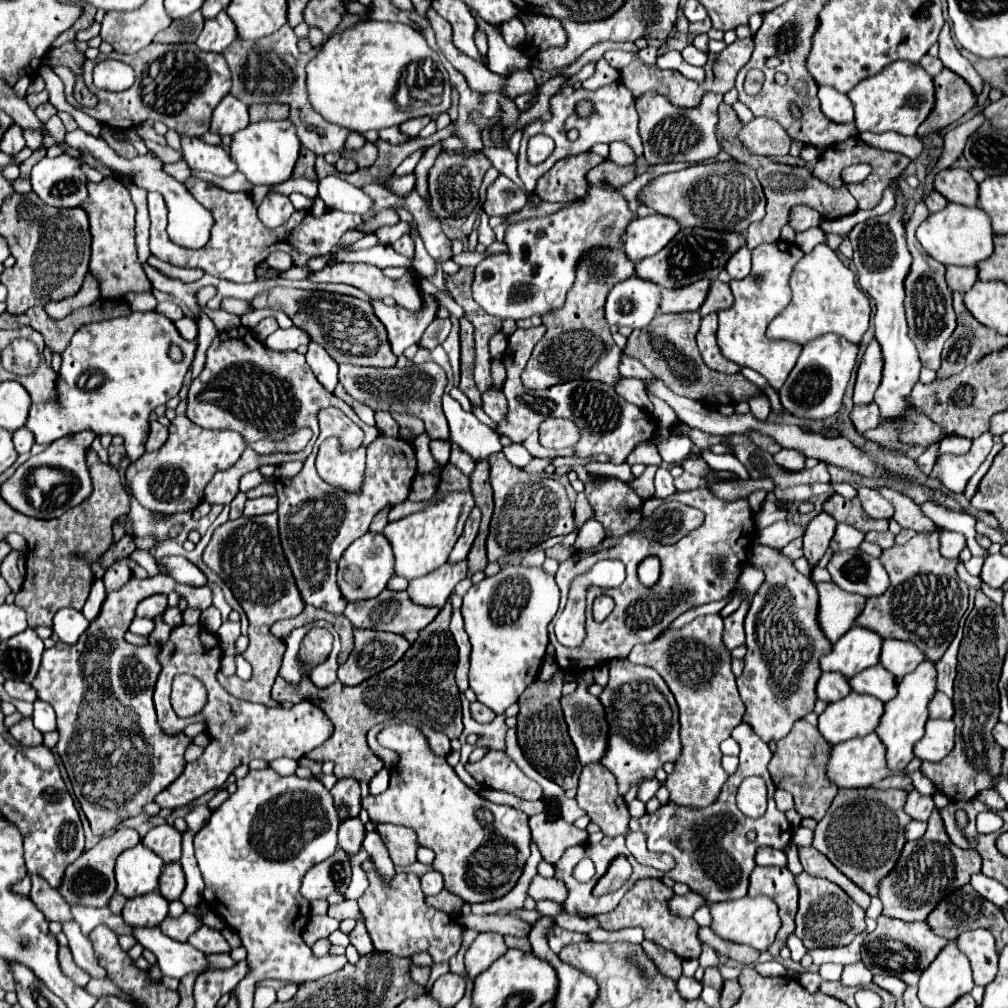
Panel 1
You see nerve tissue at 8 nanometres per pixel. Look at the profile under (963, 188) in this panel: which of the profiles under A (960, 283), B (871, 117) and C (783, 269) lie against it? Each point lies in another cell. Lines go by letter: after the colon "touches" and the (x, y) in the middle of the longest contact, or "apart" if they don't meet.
A: apart
B: apart
C: apart

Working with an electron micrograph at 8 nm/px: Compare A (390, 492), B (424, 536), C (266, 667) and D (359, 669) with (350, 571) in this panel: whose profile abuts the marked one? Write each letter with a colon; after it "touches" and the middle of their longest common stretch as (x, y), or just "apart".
A: touches (337, 567)
B: touches (392, 551)
C: apart
D: apart

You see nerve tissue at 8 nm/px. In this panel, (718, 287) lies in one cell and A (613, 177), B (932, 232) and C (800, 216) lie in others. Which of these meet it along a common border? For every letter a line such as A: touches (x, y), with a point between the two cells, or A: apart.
A: apart
B: apart
C: apart

